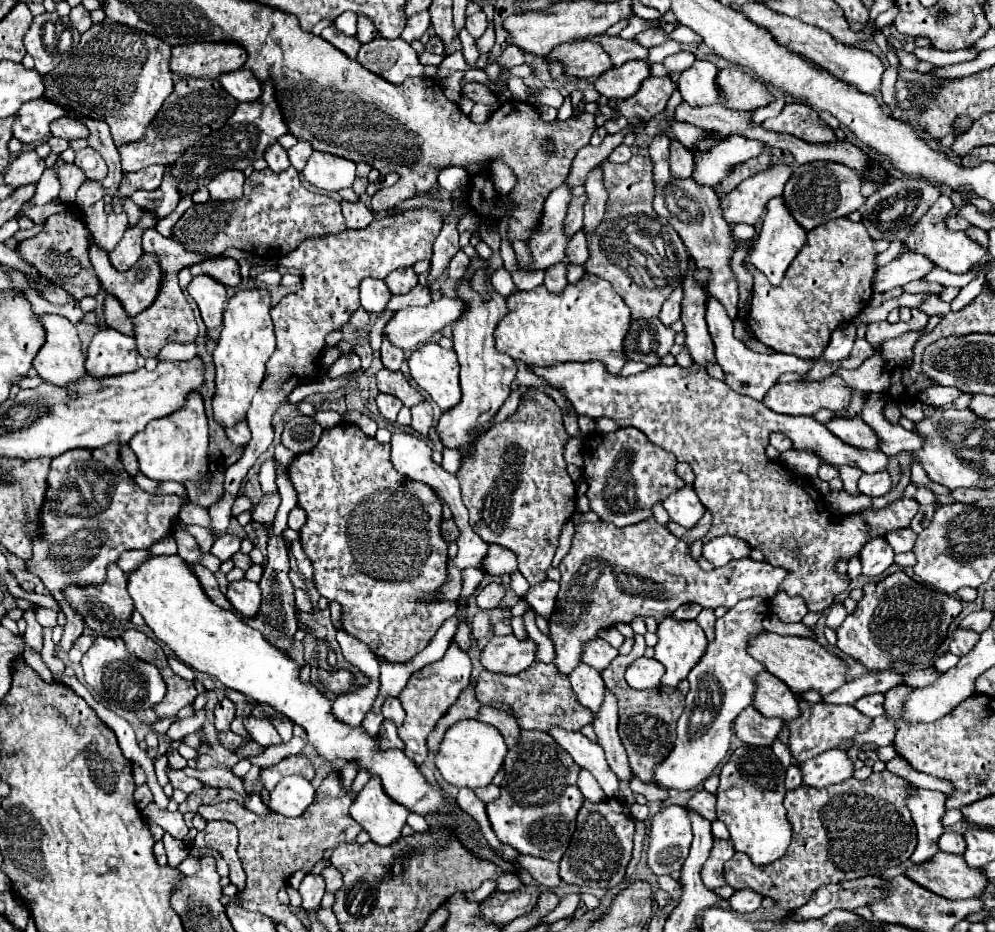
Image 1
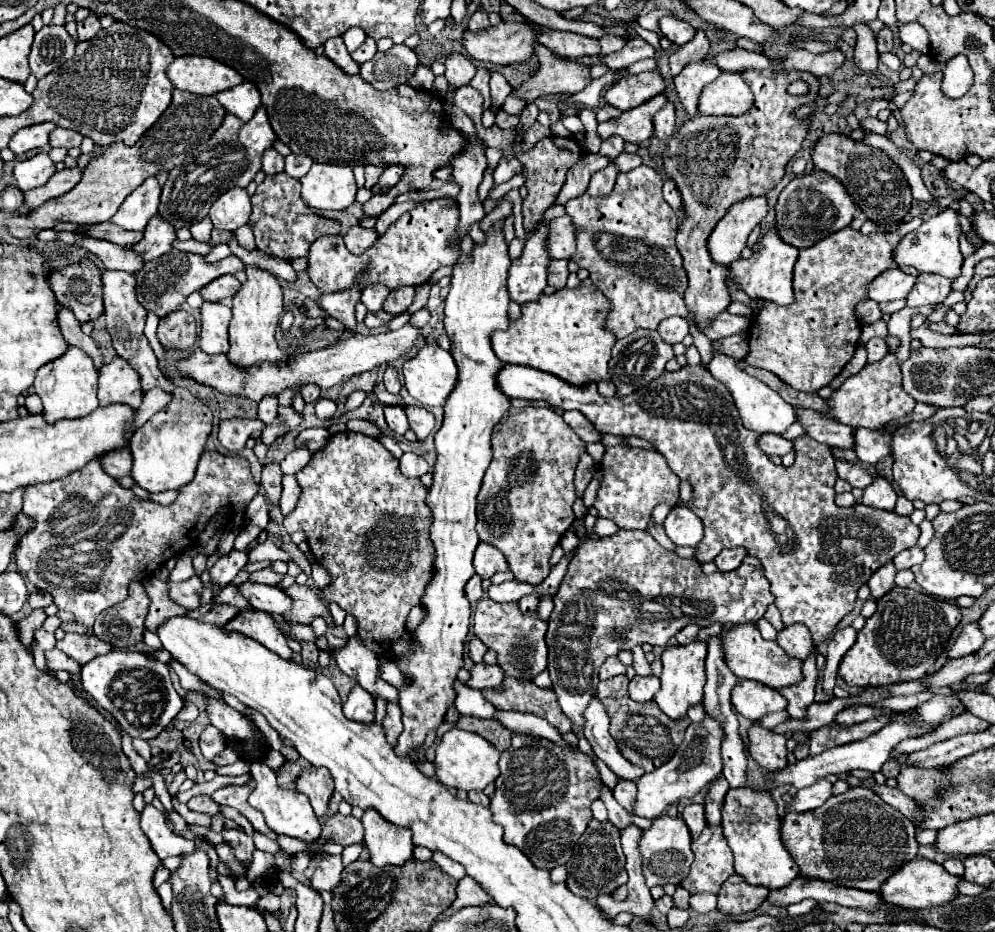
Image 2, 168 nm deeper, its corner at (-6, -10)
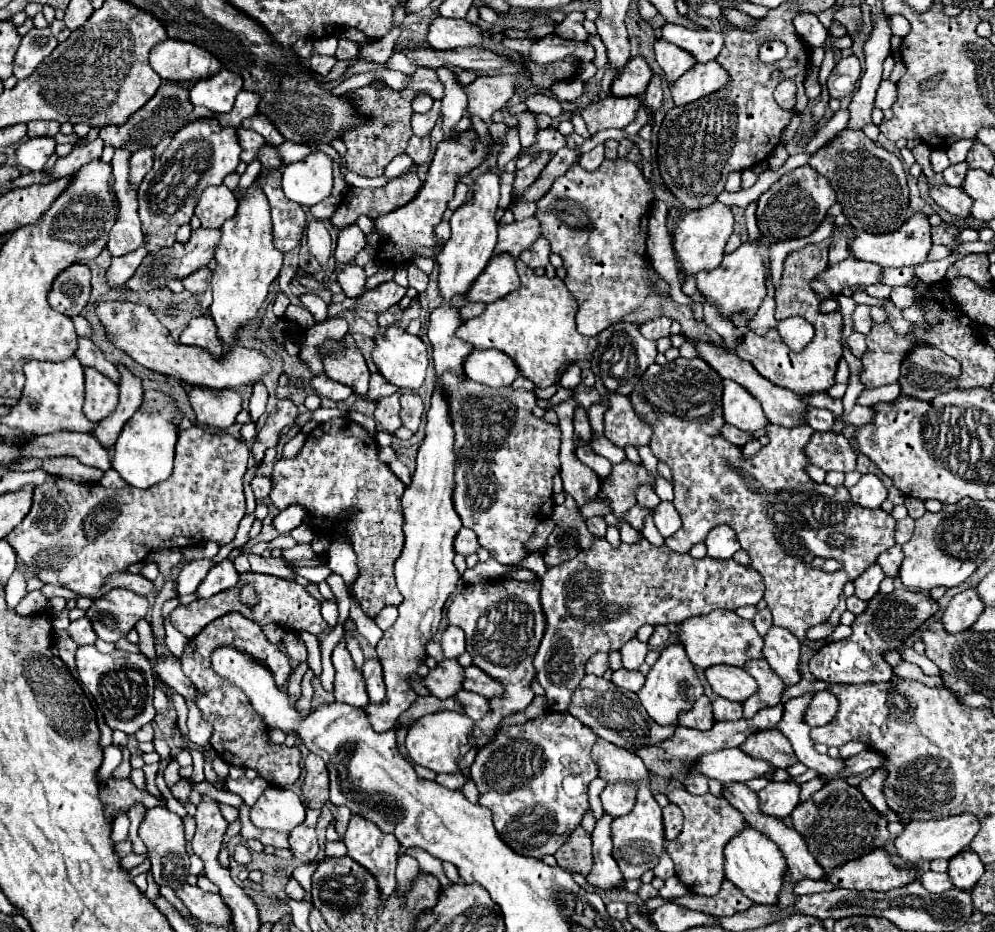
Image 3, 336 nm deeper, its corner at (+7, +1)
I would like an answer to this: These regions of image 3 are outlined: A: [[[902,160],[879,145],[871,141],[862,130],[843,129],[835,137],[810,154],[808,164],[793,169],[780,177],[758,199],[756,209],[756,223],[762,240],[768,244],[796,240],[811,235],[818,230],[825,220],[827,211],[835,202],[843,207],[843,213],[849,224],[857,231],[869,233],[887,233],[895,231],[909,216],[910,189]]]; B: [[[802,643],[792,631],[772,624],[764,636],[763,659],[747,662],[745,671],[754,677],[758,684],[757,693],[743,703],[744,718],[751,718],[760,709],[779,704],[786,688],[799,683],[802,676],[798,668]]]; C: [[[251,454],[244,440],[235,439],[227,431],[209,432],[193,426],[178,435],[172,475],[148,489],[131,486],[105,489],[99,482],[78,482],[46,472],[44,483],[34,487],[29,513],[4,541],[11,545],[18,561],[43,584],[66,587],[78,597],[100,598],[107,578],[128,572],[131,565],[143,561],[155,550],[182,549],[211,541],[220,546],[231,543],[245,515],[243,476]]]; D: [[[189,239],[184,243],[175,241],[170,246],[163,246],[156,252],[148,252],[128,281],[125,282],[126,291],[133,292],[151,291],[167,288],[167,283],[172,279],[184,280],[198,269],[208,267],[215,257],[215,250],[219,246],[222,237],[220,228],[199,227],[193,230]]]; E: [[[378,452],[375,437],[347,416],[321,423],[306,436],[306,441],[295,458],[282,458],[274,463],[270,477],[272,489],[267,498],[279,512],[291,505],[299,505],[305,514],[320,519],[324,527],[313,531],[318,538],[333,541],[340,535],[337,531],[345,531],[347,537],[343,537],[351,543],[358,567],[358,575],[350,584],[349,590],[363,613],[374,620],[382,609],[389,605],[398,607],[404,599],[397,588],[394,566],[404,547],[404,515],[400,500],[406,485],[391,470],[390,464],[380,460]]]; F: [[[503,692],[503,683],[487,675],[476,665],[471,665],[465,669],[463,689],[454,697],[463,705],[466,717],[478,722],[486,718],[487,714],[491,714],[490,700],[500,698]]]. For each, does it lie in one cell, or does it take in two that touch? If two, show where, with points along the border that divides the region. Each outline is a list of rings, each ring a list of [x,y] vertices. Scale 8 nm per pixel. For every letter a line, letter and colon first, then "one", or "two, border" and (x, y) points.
A: two, border (807, 164), (827, 179), (834, 190), (837, 201)
B: two, border (764, 657), (764, 660), (786, 687)
C: one
D: one
E: one
F: two, border (463, 689), (481, 694), (489, 700)

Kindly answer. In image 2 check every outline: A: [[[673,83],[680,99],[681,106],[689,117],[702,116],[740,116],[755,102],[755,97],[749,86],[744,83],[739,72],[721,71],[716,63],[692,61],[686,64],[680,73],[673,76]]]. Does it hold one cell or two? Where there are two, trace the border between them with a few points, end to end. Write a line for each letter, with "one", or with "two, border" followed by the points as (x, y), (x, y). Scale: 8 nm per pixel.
A: two, border (721, 71), (714, 80), (710, 81), (699, 92), (697, 101), (697, 111), (699, 114)

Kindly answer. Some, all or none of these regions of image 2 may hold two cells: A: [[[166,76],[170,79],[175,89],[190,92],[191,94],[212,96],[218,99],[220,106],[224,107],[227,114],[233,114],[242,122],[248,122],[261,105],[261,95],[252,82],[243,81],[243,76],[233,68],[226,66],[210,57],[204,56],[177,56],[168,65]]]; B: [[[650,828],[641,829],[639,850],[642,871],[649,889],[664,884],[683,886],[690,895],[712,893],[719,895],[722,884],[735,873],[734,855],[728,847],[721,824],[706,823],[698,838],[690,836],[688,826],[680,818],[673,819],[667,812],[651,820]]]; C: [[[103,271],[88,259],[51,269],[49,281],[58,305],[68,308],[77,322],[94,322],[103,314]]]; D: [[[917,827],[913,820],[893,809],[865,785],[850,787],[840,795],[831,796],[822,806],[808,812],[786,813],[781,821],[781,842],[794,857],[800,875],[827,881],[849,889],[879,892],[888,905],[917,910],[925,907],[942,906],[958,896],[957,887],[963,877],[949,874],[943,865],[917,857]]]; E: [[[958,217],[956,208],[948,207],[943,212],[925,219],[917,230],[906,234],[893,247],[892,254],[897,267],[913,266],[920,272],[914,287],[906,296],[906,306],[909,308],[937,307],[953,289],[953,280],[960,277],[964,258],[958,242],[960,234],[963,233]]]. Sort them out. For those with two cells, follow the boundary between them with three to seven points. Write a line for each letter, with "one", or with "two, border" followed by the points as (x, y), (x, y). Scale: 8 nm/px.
A: two, border (243, 82), (228, 89), (214, 94)
B: two, border (693, 839), (690, 844), (693, 858), (687, 875), (680, 884)
C: one
D: two, border (916, 858), (905, 861), (878, 890)
E: two, border (920, 273), (935, 273), (943, 275), (952, 281)

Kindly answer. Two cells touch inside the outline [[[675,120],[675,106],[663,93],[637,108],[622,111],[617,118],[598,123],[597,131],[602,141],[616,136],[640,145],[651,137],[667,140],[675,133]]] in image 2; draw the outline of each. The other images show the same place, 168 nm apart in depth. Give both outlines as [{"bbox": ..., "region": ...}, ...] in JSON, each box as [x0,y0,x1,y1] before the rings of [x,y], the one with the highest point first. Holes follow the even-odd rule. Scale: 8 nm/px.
[{"bbox":[598,93,666,145],"region":[[[665,93],[658,94],[637,108],[622,111],[617,118],[598,123],[598,136],[602,141],[616,136],[623,138],[625,142],[634,142],[640,145],[643,140],[653,137],[653,118],[666,102]]]},{"bbox":[653,100,675,140],"region":[[[667,100],[661,110],[653,118],[653,137],[659,140],[667,140],[675,133],[675,106],[671,100]]]}]

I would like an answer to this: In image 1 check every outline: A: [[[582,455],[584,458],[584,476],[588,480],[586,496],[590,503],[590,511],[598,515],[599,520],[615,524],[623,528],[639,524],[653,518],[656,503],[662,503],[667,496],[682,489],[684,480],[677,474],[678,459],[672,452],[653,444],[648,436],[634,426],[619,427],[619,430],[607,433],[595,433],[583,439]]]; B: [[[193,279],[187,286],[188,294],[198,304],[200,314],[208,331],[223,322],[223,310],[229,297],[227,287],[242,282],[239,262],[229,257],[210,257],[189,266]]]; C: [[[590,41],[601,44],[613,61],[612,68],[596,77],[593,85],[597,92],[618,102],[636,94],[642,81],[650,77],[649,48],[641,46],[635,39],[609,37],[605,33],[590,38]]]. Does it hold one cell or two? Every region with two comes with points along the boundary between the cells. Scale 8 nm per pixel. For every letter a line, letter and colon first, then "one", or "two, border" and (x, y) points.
A: one
B: two, border (193, 276), (202, 273), (209, 274), (226, 287)
C: two, border (648, 63), (641, 59), (633, 59), (613, 66)

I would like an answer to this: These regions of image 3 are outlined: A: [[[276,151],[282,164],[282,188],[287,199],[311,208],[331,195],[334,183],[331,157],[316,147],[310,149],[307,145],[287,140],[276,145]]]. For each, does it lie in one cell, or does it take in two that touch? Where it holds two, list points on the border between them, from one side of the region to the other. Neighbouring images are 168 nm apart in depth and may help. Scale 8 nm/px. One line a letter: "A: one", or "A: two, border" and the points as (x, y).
A: two, border (311, 149), (302, 159), (282, 166)

